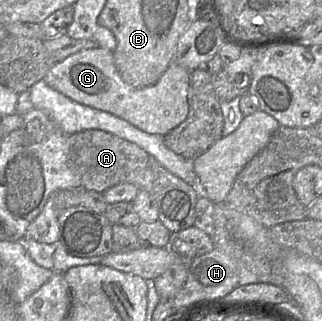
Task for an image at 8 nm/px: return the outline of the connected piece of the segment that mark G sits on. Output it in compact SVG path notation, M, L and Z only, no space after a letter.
M97 47L81 50L55 63L44 80L49 87L79 104L108 112L146 133L165 135L187 117L189 73L173 62L154 85L135 88L120 76L113 51Z

